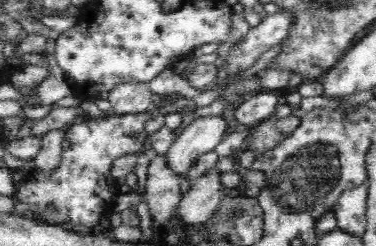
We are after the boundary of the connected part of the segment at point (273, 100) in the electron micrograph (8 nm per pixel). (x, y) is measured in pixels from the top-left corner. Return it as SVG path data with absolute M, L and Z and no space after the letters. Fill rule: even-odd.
M258 91L240 101L233 109L234 117L248 128L269 119L282 101L282 93Z

